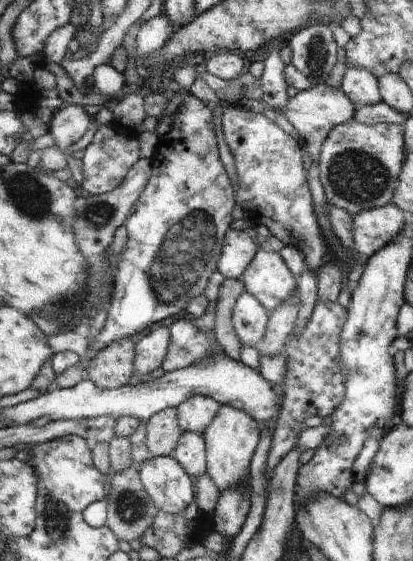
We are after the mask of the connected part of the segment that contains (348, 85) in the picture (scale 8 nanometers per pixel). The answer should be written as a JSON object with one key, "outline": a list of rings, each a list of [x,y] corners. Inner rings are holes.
{"outline":[[[360,68],[344,70],[339,90],[344,92],[352,105],[374,105],[381,101],[377,80]]]}

